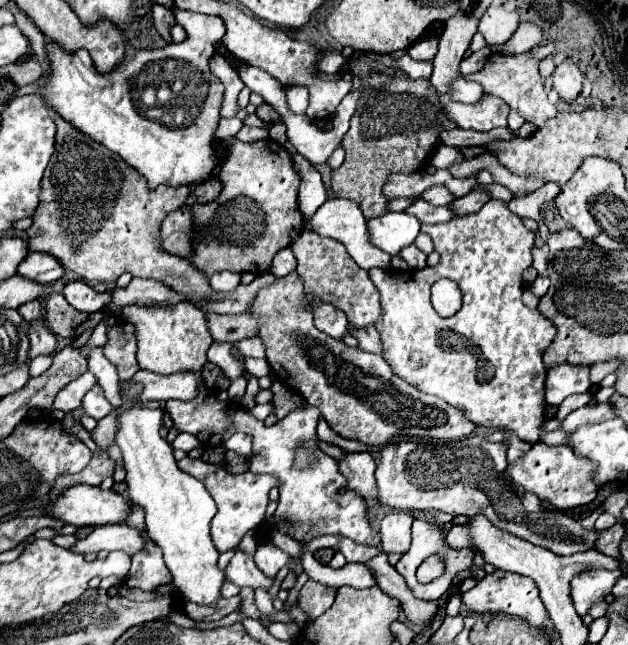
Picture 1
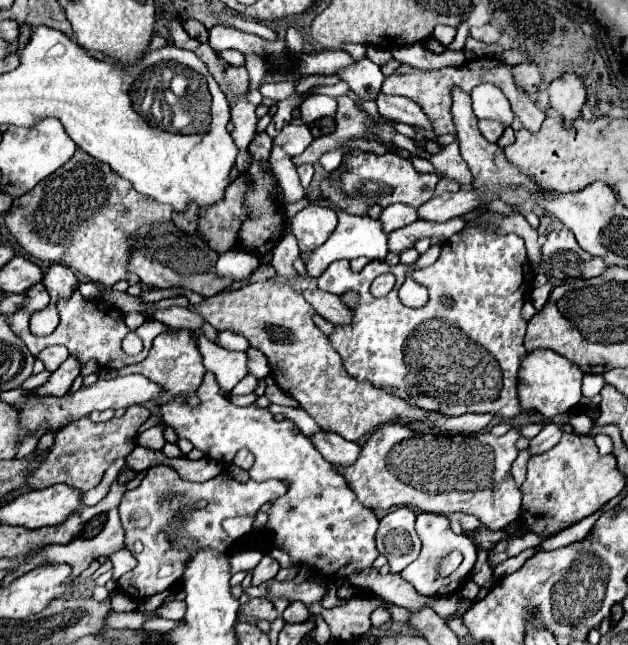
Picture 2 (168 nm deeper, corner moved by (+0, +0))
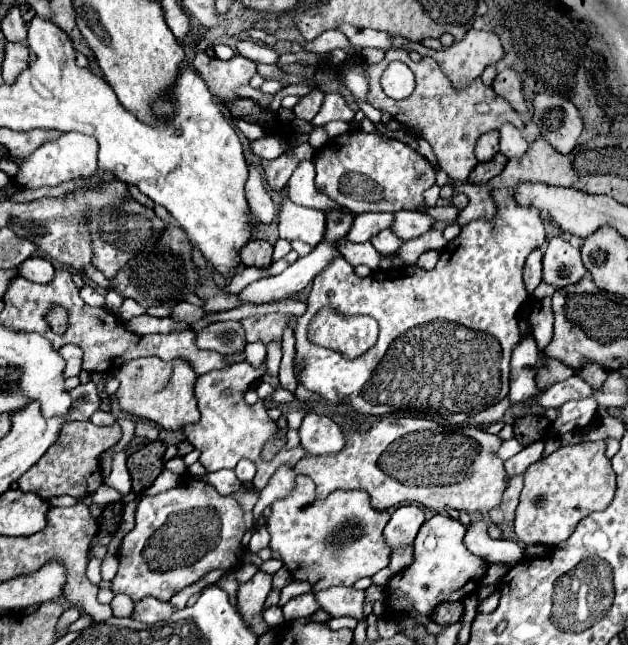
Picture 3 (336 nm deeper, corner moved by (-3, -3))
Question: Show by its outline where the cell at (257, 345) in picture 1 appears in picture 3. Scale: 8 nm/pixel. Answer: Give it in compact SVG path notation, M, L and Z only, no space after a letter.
M239 321L211 323L197 331L197 347L219 351L223 355L241 353L245 349L245 331Z

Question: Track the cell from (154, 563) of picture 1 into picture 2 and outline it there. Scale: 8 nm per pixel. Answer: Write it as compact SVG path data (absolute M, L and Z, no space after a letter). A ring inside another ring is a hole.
M170 466L150 468L138 488L124 492L122 502L118 506L122 526L126 530L126 540L124 540L126 548L138 560L138 566L134 570L118 578L118 586L122 588L124 594L132 596L134 600L144 600L158 592L168 590L182 578L188 558L192 556L194 550L212 548L226 552L230 548L232 540L224 532L222 520L248 514L256 516L256 512L266 502L280 498L282 494L286 494L286 490L288 488L282 480L268 480L260 484L248 480L242 484L226 474L220 474L212 480L196 484L182 480ZM176 500L182 504L184 510L188 510L186 514L186 518L190 518L188 522L176 522ZM200 500L206 500L206 506L194 510L192 506Z

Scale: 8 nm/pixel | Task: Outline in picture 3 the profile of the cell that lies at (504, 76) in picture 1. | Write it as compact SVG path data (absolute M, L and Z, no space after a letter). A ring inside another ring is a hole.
M387 51L385 59L379 65L367 65L357 57L347 59L339 69L335 69L331 65L325 65L325 69L335 71L337 75L343 73L343 69L349 69L349 67L363 67L365 69L365 73L369 75L369 85L371 85L369 103L377 109L389 111L393 115L393 119L397 119L399 123L411 127L415 135L427 139L427 143L433 147L435 157L439 159L439 167L445 169L445 173L453 181L469 183L469 175L477 167L475 143L483 133L499 129L501 123L505 123L505 121L509 121L515 127L523 129L523 117L509 105L507 99L497 95L493 91L493 87L487 87L481 79L475 79L475 83L471 83L471 87L465 87L463 91L455 91L455 87L451 87L451 79L447 79L447 75L443 75L441 67L431 57L425 57L423 61L415 63L407 55L407 51ZM391 61L405 63L415 75L417 85L415 85L415 91L407 99L397 101L397 99L385 97L385 93L383 93L381 75L383 75L383 71L387 69L387 65Z

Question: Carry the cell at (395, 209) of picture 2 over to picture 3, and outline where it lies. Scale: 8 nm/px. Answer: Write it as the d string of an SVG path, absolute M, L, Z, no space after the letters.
M363 213L357 215L353 221L351 231L347 233L347 239L353 243L371 241L371 237L379 235L379 231L391 227L393 213Z

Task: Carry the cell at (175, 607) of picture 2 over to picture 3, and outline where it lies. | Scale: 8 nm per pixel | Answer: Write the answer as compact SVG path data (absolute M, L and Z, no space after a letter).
M145 597L135 603L133 619L143 621L143 623L157 623L157 621L167 621L169 615L173 615L175 611L177 611L177 607L173 607L171 603L163 603L159 599Z

